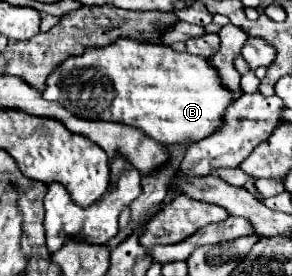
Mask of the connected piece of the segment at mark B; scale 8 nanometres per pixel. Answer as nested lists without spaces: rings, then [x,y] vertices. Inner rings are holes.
[[[120,39],[112,47],[66,59],[50,75],[42,95],[62,103],[82,119],[138,127],[162,145],[198,143],[210,137],[224,127],[226,109],[234,101],[208,59],[172,51],[168,45],[148,47],[148,43],[132,43],[132,39]]]

